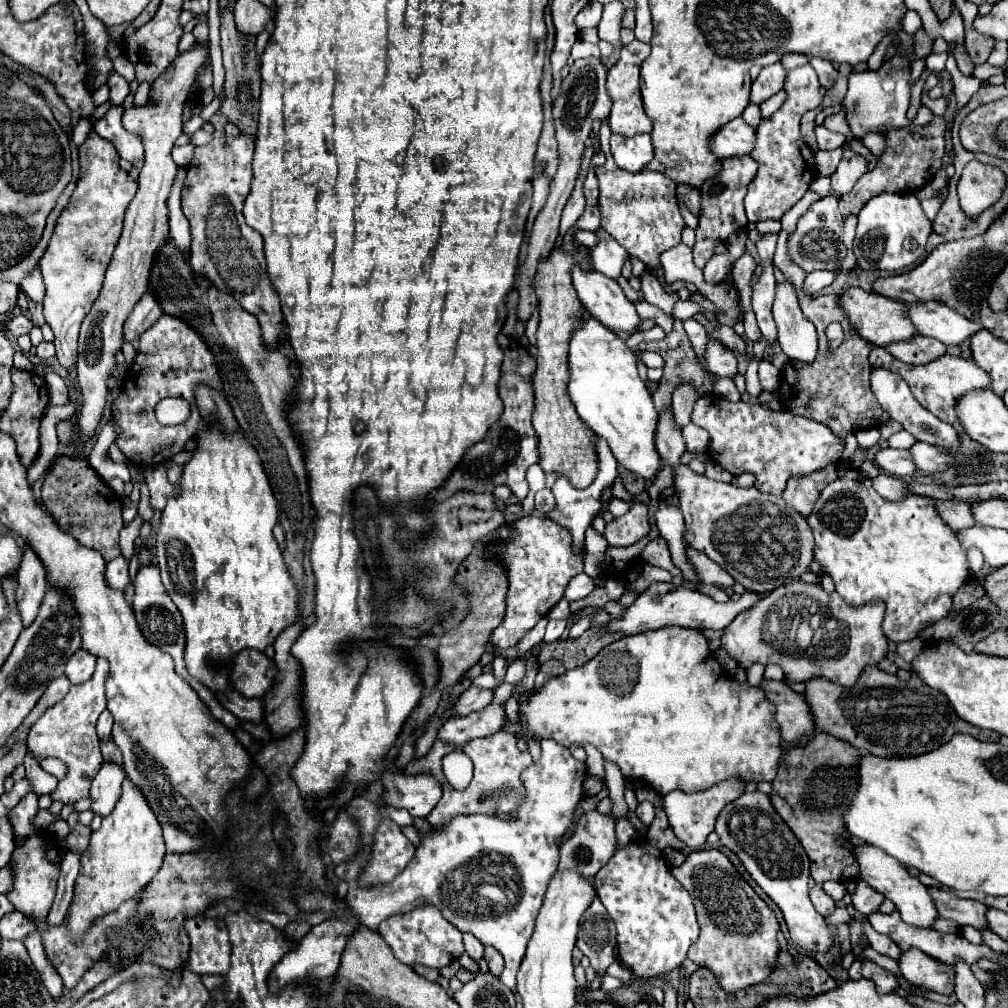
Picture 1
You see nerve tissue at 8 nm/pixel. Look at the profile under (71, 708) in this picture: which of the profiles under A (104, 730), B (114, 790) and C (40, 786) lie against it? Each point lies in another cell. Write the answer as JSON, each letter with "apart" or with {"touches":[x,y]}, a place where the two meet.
{"A":{"touches":[96,722]},"B":{"touches":[93,777]},"C":{"touches":[33,756]}}

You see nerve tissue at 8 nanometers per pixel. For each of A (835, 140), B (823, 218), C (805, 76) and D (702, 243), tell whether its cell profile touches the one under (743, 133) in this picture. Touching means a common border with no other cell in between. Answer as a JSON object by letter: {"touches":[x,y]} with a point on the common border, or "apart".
{"A":"apart","B":"apart","C":{"touches":[755,140]},"D":{"touches":[736,156]}}

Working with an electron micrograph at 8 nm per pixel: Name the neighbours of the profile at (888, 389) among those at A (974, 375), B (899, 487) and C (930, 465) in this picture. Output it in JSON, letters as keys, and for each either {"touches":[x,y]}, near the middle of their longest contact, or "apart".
{"A":{"touches":[922,405]},"B":"apart","C":{"touches":[937,447]}}

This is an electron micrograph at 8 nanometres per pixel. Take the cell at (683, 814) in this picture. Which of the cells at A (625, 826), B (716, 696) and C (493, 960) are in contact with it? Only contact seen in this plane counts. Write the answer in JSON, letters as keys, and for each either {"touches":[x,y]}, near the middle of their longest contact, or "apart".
{"A":"apart","B":{"touches":[706,786]},"C":"apart"}

